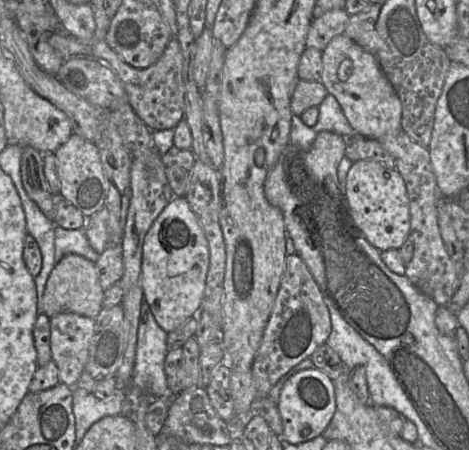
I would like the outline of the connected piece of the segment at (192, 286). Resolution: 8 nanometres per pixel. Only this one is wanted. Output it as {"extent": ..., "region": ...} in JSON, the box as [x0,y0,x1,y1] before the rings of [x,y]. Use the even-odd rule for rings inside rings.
{"extent":[142,197,209,333],"region":[[[176,197],[168,203],[164,210],[159,214],[155,219],[152,226],[148,230],[144,238],[143,243],[143,258],[142,258],[142,288],[143,288],[143,297],[149,305],[151,312],[157,322],[157,324],[166,332],[169,333],[180,325],[185,323],[193,315],[197,314],[201,310],[201,303],[204,295],[205,285],[206,285],[206,276],[209,268],[209,247],[208,242],[203,232],[203,229],[192,211],[187,199],[185,197]]]}

